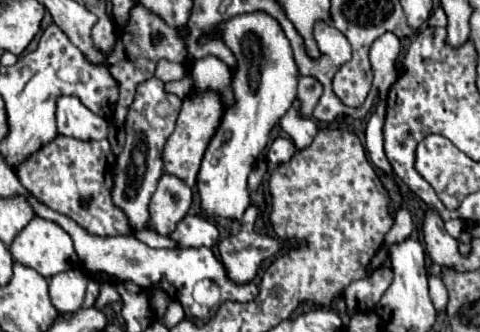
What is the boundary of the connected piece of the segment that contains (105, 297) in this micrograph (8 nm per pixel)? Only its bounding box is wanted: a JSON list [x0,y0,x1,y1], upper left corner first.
[97,283,121,309]

